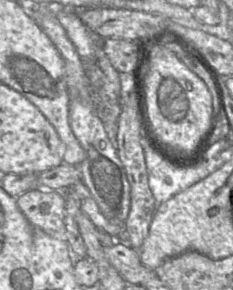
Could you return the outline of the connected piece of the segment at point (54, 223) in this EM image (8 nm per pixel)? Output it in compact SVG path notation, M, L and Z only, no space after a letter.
M29 190L16 198L28 222L57 240L66 241L64 192Z

